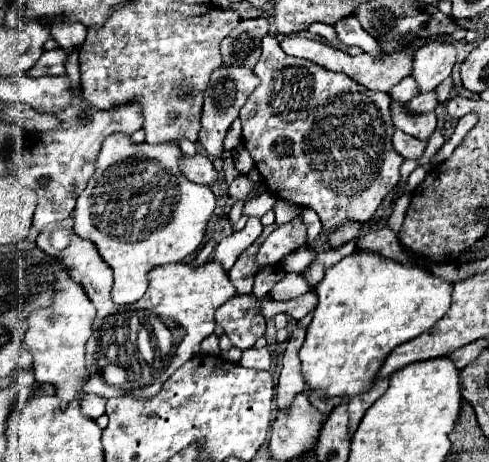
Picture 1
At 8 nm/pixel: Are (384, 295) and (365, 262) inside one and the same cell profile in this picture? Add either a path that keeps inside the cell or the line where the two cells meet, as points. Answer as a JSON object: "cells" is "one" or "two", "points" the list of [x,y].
{"cells":"one","points":[[373,280]]}

